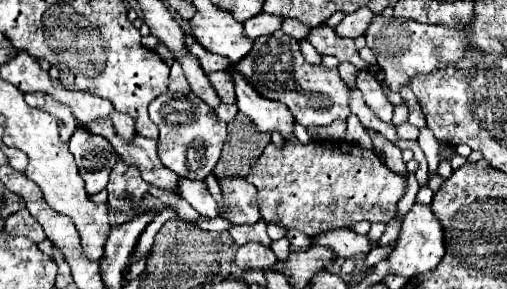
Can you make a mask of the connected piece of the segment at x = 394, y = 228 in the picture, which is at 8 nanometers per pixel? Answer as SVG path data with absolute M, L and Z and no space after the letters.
M394 219L394 221L390 221L390 223L388 223L388 227L386 227L384 235L380 237L380 247L388 245L390 241L394 241L394 239L398 237L398 233L400 233L400 221L398 221L398 219Z

